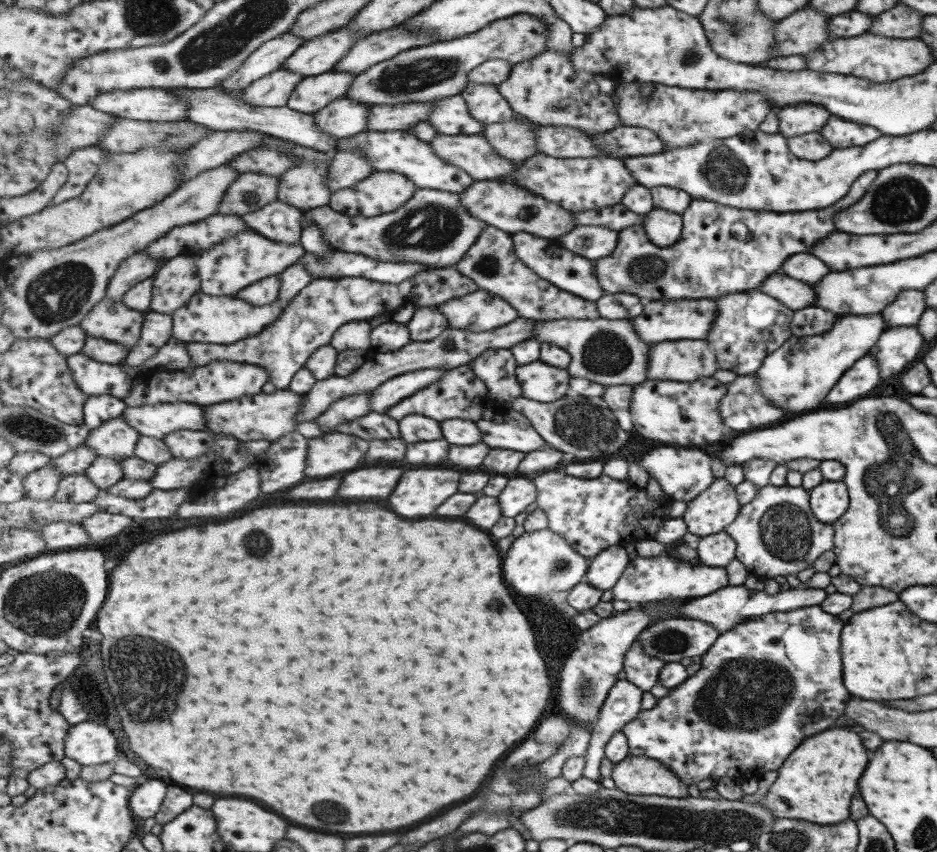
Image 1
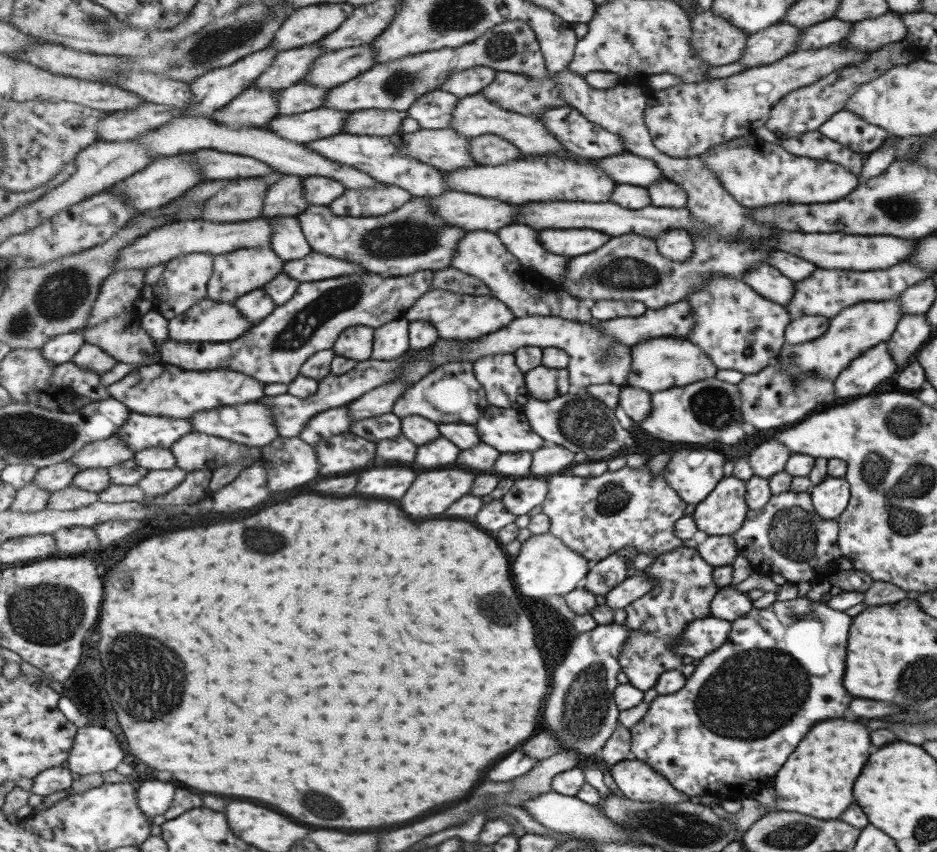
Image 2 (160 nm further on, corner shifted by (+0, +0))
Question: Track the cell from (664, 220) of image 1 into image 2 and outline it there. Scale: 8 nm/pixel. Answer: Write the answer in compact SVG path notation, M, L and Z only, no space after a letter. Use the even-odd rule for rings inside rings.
M684 228L668 230L655 239L658 253L675 262L687 262L692 259L696 246L693 236Z

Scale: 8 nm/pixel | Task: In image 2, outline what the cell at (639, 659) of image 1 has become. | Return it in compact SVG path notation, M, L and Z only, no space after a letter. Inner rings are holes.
M679 547L673 552L658 555L654 561L645 568L648 574L656 580L656 585L651 593L647 593L643 598L639 598L632 605L626 606L626 625L631 627L631 633L627 644L620 656L622 672L626 674L629 682L639 690L651 690L660 681L660 676L667 671L680 669L684 666L683 655L679 654L672 644L676 638L681 638L685 629L700 618L709 617L709 606L716 596L717 586L712 578L714 567L709 566L701 558L700 551L697 548Z

